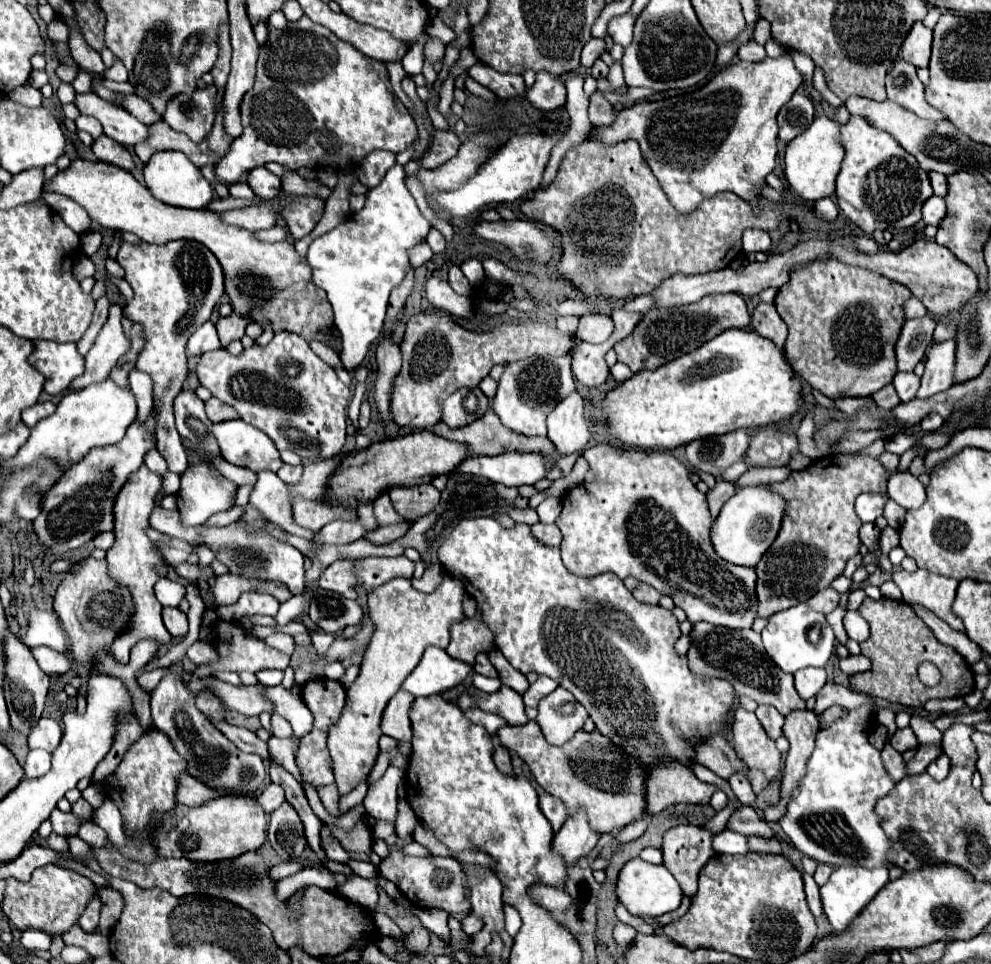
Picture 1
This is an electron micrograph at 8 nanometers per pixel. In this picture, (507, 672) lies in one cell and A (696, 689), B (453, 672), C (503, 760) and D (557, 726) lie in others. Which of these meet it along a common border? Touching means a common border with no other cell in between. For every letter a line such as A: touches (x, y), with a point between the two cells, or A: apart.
A: touches (509, 662)
B: apart
C: apart
D: apart

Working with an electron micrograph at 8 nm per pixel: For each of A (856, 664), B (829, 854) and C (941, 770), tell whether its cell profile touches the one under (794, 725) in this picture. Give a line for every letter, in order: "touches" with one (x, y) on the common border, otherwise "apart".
A: apart
B: touches (800, 778)
C: apart

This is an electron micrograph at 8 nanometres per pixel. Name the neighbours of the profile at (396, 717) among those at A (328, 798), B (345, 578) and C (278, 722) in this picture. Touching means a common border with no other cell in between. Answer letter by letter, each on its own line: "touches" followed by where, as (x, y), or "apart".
A: apart
B: apart
C: apart

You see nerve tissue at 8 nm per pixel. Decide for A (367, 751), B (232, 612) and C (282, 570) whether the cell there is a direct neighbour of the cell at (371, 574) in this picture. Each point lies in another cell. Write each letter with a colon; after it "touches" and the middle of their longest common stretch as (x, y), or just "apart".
A: touches (387, 581)
B: apart
C: apart

